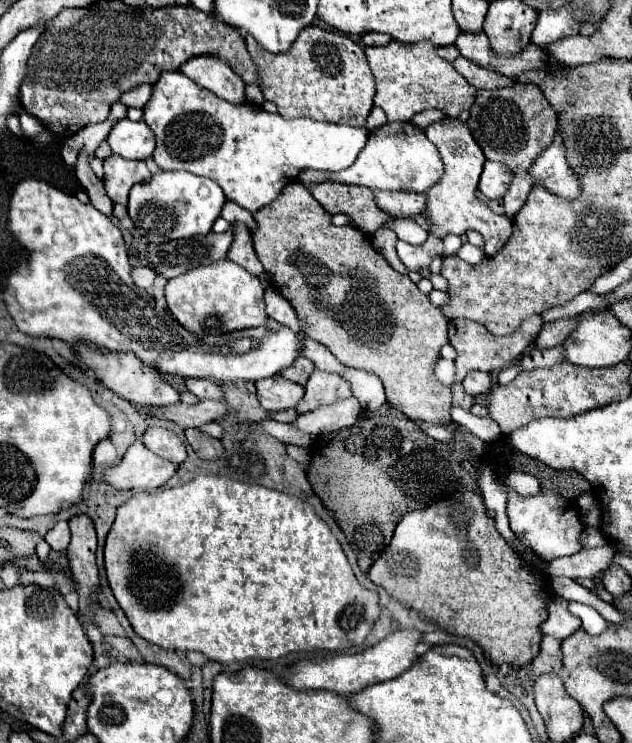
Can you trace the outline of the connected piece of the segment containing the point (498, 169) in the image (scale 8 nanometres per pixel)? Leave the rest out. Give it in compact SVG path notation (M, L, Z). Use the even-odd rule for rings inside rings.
M487 160L485 168L483 168L483 178L481 178L479 190L491 200L503 200L509 184L511 184L511 170L507 166L503 166L501 162Z

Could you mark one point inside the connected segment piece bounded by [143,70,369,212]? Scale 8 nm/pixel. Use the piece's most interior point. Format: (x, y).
(252, 154)

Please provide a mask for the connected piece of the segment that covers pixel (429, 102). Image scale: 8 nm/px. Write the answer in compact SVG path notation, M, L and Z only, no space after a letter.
M391 40L383 48L365 48L365 56L377 88L375 106L383 108L389 122L409 122L415 114L429 108L439 108L447 116L457 118L475 102L477 90L435 52L431 42L405 44Z

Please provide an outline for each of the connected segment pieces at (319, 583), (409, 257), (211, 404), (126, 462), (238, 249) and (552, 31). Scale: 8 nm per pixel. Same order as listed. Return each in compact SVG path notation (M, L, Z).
M197 476L195 480L185 482L177 488L159 490L159 492L137 492L133 498L123 502L117 508L117 518L107 534L105 570L107 570L107 582L119 606L123 608L127 620L131 622L133 630L141 638L167 650L181 650L181 652L195 650L221 664L243 662L243 660L273 660L291 652L345 650L349 646L361 644L365 636L371 632L375 620L379 618L377 592L367 590L357 582L341 544L337 542L335 534L329 530L327 522L323 522L315 514L311 504L259 484L247 484L225 476L211 476L211 478Z
M429 234L427 242L423 246L413 246L413 244L397 240L397 254L403 260L403 264L407 266L407 270L419 272L421 268L429 266L433 256L443 254L443 240L435 238L433 234Z
M199 400L193 406L177 402L169 406L157 406L151 410L151 416L175 422L183 428L201 428L203 424L219 420L225 414L227 414L227 406L219 400Z
M137 440L125 452L123 460L107 468L103 478L115 490L155 490L161 488L173 474L177 466L159 458Z
M235 222L233 226L235 226L235 240L233 240L233 244L231 244L231 250L229 250L227 258L229 258L231 262L237 262L239 266L247 268L247 272L259 276L261 272L257 272L257 254L255 254L255 250L253 250L251 232L249 232L247 226L241 224L241 222Z
M563 6L559 10L541 12L537 26L533 30L531 42L535 42L537 46L547 46L561 38L579 34L579 28L581 28L581 24L573 18L569 6Z

